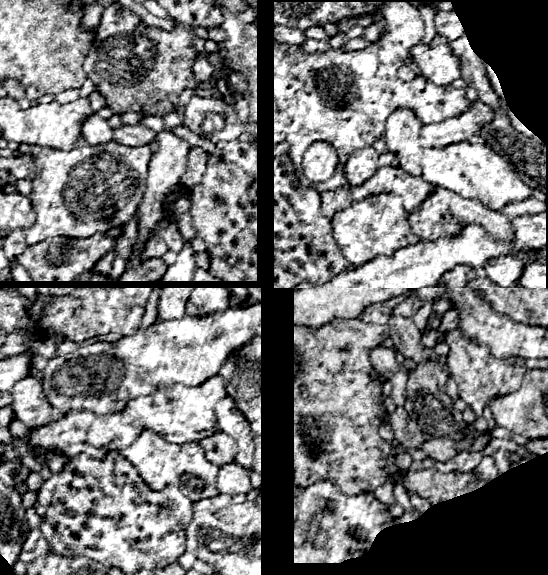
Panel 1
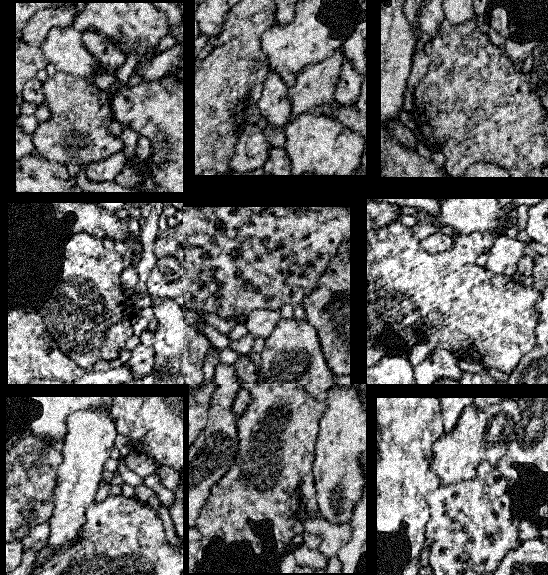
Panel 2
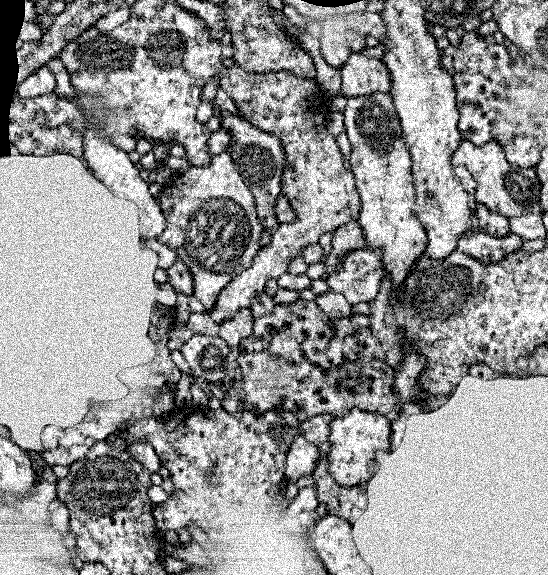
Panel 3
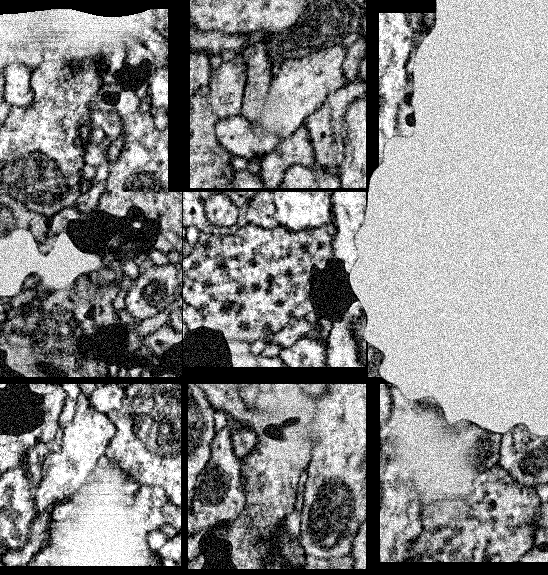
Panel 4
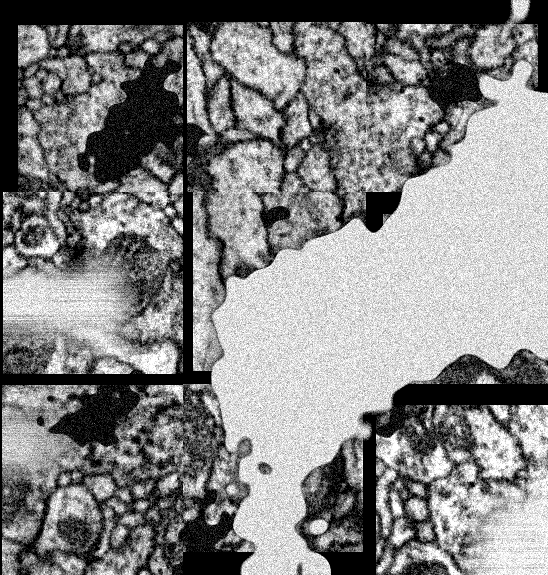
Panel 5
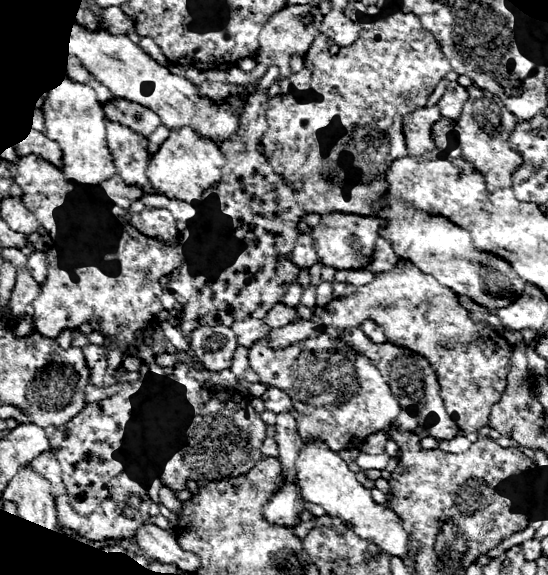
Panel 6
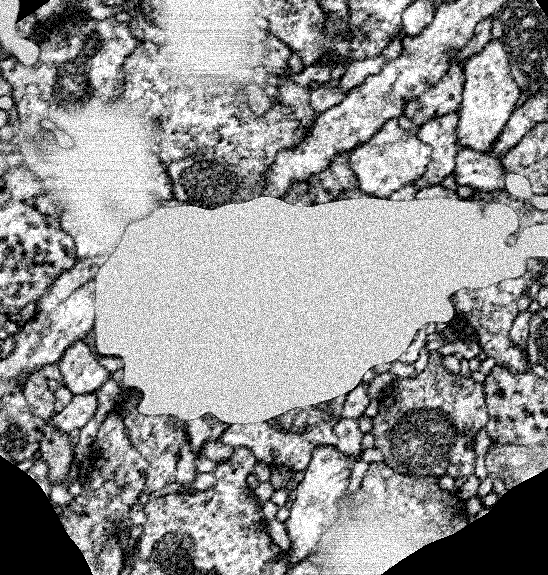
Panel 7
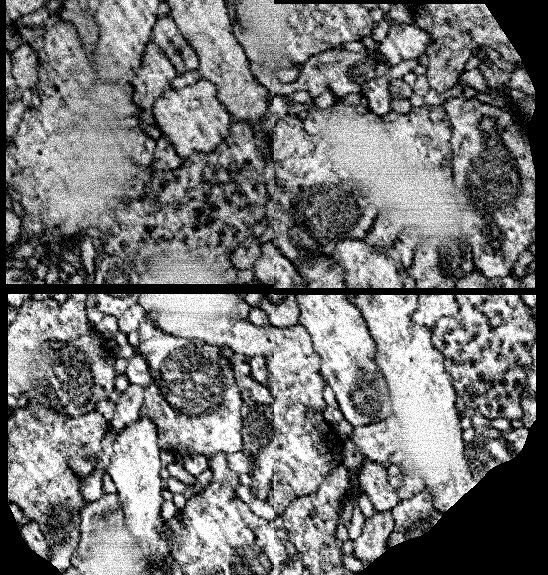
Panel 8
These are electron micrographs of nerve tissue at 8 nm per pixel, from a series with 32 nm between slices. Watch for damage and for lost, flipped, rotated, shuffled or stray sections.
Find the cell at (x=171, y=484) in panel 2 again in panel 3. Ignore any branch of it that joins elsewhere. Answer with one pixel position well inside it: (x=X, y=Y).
(x=220, y=140)

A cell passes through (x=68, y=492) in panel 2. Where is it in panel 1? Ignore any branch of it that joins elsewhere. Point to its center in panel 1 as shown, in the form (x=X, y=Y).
(x=56, y=125)

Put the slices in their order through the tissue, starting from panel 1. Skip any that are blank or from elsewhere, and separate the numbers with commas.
1, 4, 7, 3, 8, 6, 5, 2

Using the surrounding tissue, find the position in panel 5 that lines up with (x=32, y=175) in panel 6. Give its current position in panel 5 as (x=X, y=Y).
(x=313, y=33)

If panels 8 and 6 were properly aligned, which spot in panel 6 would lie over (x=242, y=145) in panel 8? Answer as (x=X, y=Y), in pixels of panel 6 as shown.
(x=242, y=160)

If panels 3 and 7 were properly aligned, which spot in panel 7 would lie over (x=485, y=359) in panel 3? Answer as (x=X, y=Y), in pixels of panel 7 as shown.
(x=245, y=110)

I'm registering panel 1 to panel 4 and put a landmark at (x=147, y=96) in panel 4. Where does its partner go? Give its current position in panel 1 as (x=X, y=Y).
(x=420, y=49)

